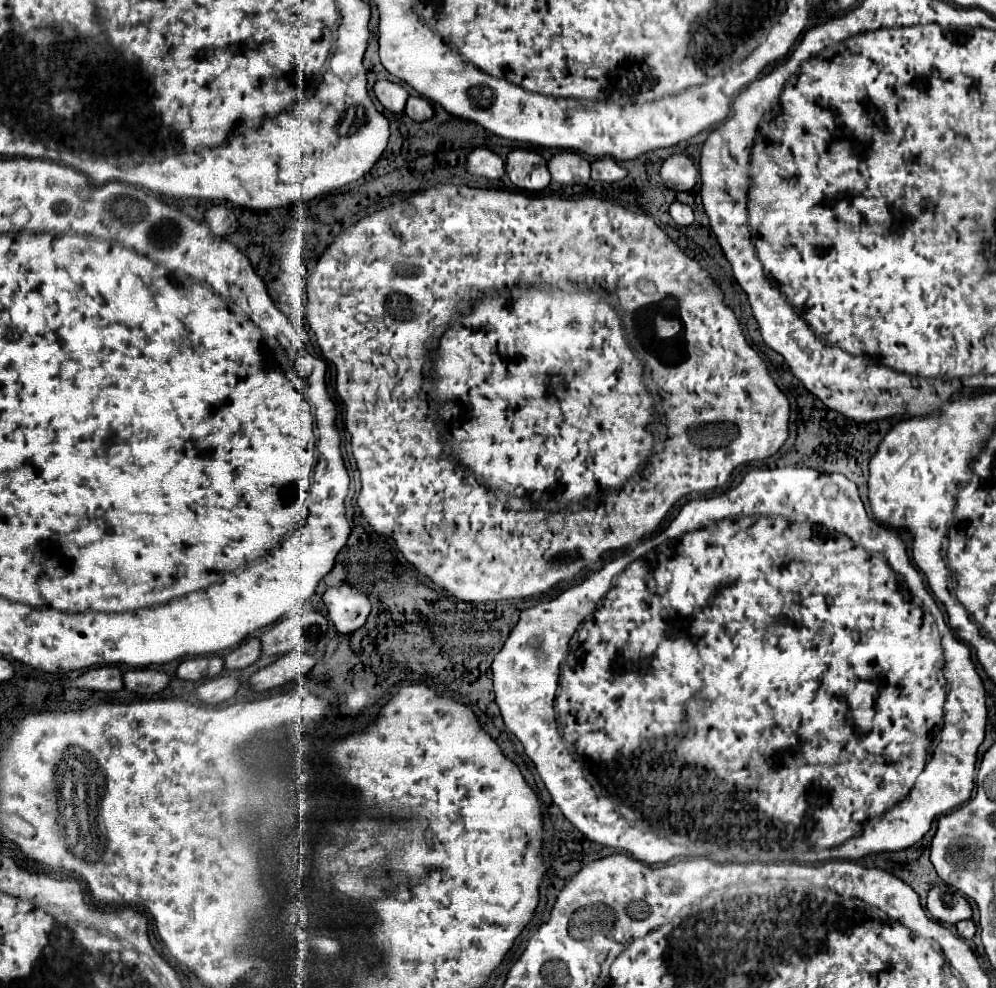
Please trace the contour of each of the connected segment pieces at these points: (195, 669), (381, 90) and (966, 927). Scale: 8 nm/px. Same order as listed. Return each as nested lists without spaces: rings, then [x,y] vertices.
[[[212,655],[212,657],[192,657],[186,659],[178,665],[176,677],[186,679],[186,681],[200,681],[200,679],[212,679],[224,671],[222,657]]]
[[[386,79],[374,83],[374,95],[392,113],[402,113],[408,99],[408,91],[402,85],[386,81]]]
[[[972,919],[958,921],[958,923],[956,923],[956,929],[958,929],[958,935],[960,935],[962,939],[972,939],[974,933],[976,933],[976,925],[972,923]]]

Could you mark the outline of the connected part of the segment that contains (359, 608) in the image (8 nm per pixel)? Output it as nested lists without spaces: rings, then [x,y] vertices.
[[[352,585],[330,587],[322,599],[328,607],[328,615],[334,621],[334,627],[340,633],[352,633],[360,629],[372,611],[368,595]]]

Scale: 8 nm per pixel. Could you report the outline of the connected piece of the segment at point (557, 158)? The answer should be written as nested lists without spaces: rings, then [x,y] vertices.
[[[574,151],[556,153],[548,161],[548,171],[556,183],[586,183],[590,179],[590,163]]]

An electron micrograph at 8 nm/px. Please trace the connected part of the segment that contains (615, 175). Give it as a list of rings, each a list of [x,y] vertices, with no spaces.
[[[596,159],[592,163],[592,179],[594,181],[604,181],[604,183],[614,183],[626,177],[626,169],[618,165],[614,159]]]

